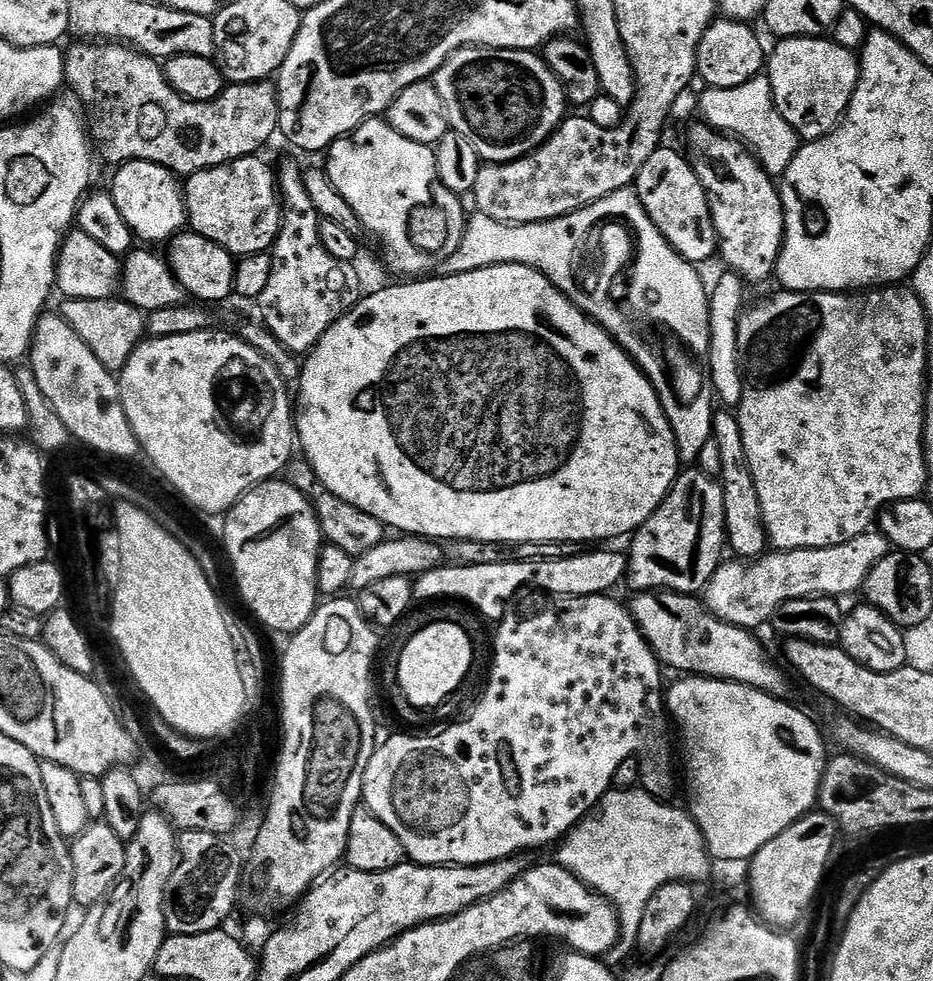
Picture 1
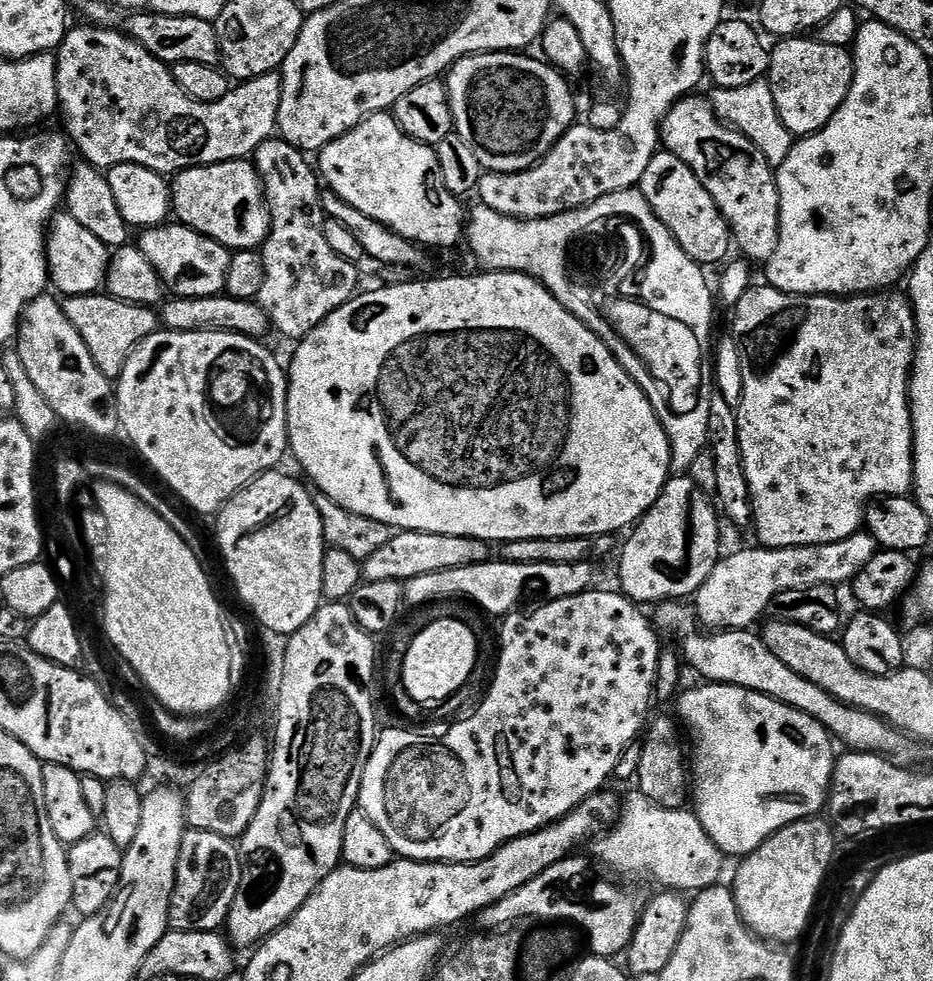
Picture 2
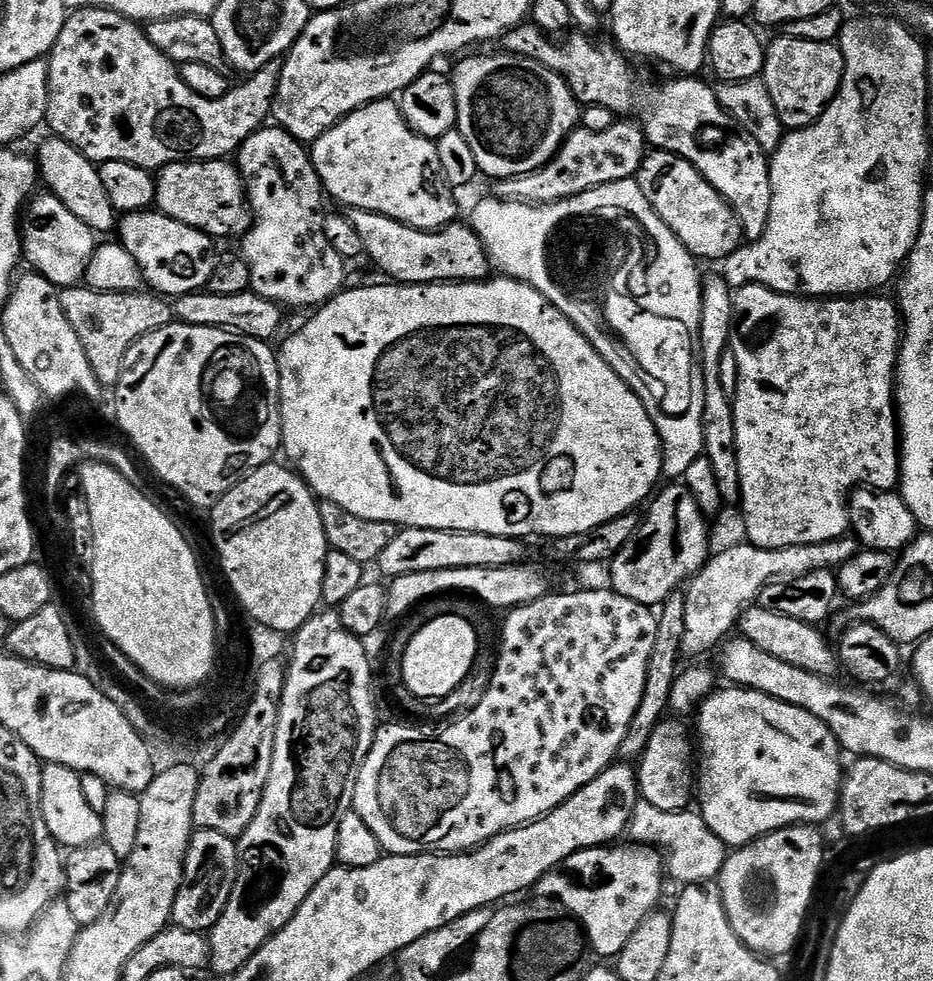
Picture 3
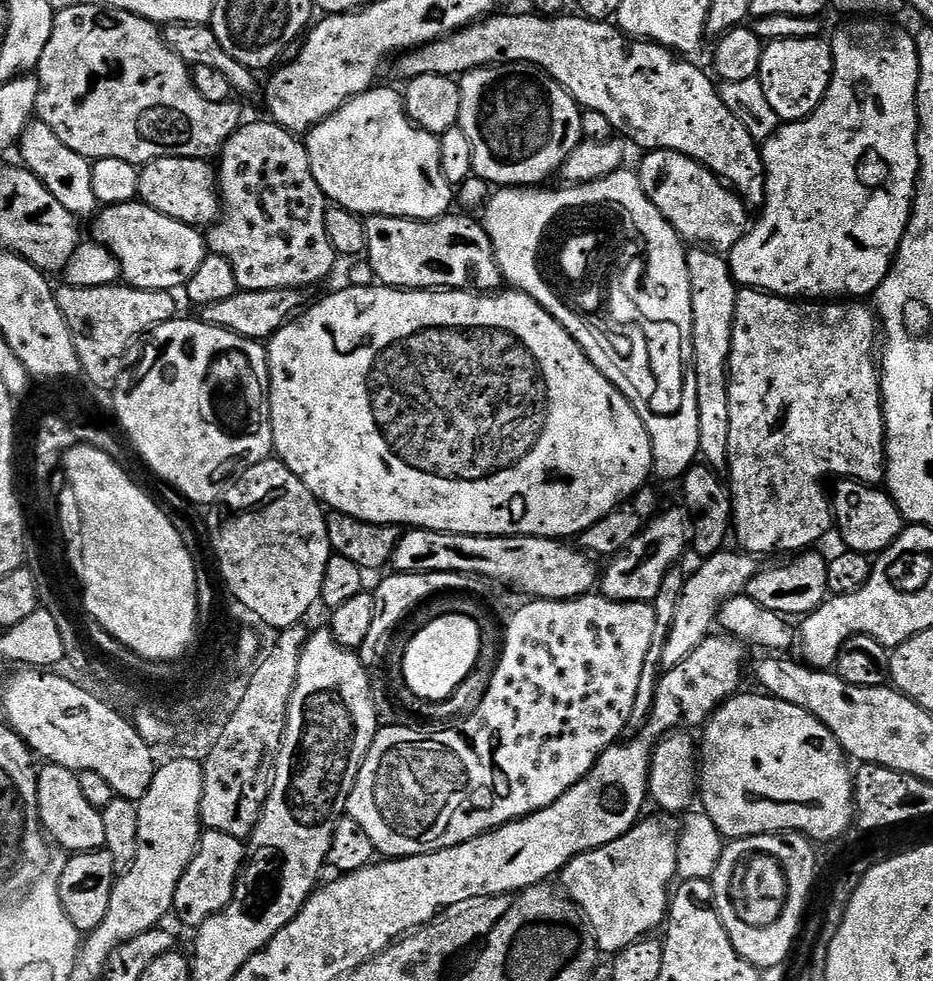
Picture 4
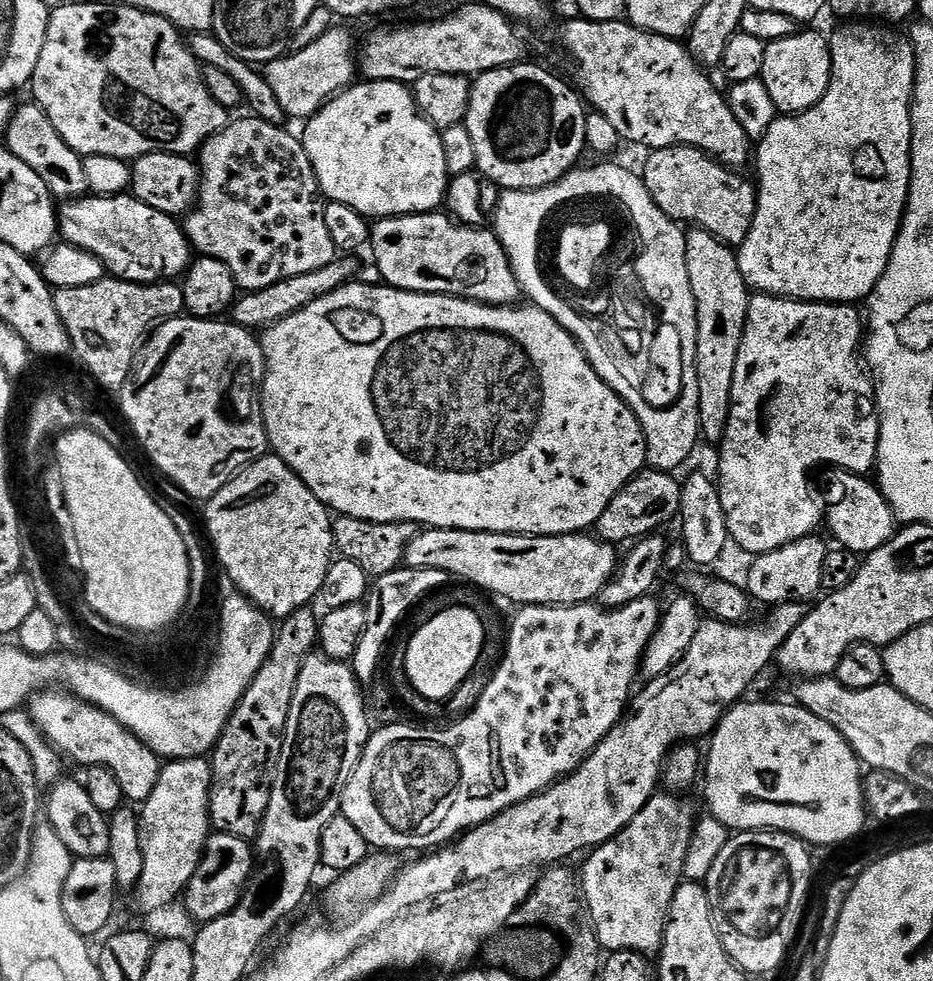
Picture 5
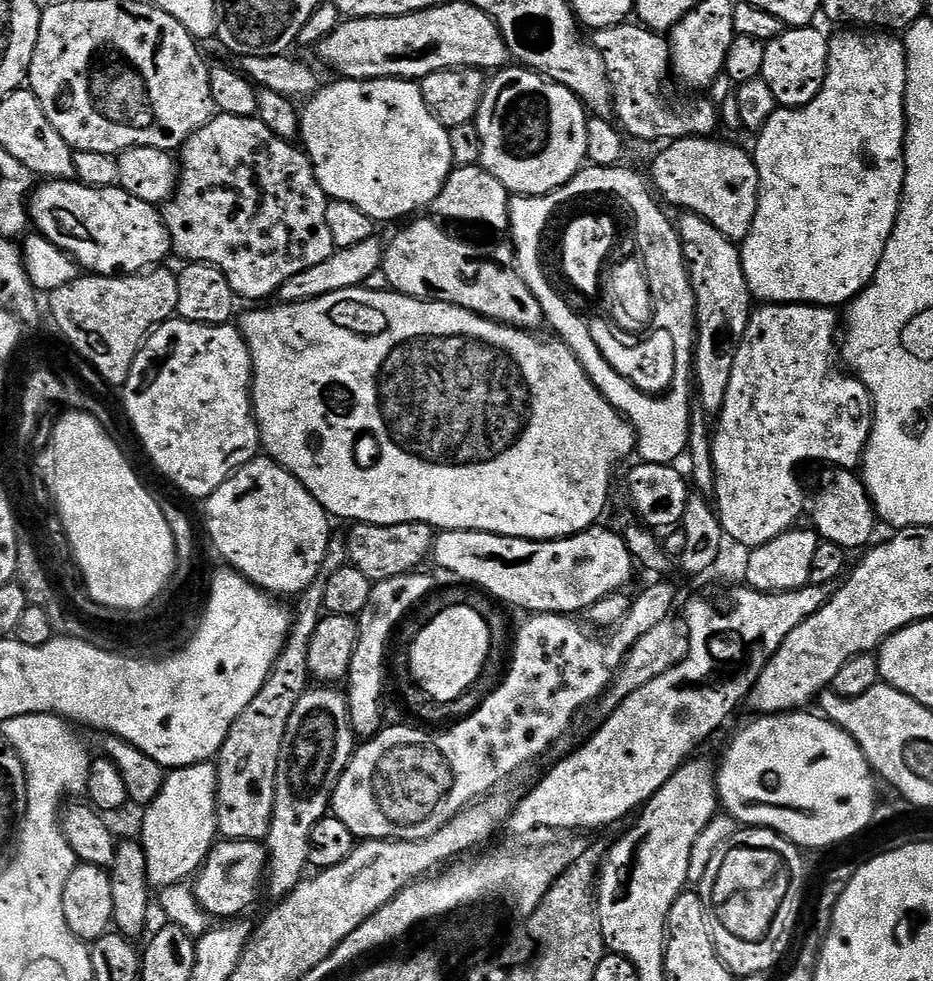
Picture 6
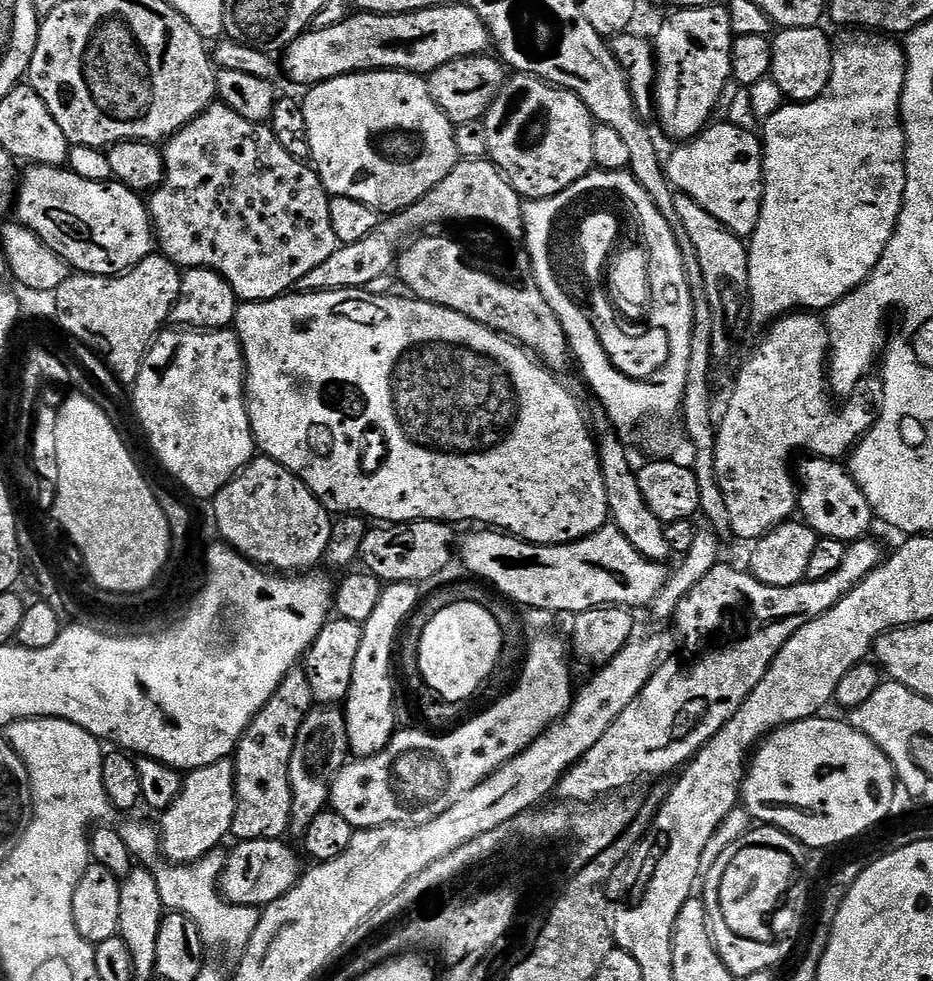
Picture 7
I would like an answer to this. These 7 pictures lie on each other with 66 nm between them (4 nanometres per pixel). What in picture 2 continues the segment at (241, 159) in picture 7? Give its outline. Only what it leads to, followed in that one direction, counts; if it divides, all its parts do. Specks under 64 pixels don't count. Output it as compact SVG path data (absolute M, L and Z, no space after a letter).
M282 138L263 140L254 153L256 173L262 177L264 201L268 203L268 213L272 219L268 236L259 249L260 261L264 264L264 281L260 286L258 303L268 316L269 325L275 331L277 328L291 342L303 340L310 330L317 328L334 310L338 310L358 292L357 265L353 261L338 258L338 254L334 254L334 250L326 243L322 184L317 169L313 165L311 168L308 160L305 153L290 146Z

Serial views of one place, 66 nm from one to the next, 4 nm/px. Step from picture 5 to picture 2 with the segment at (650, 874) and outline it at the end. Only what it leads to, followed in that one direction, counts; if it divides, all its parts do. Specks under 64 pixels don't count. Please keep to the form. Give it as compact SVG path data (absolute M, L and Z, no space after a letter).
M569 858L550 866L550 870L542 870L542 874L538 874L538 878L530 878L526 886L518 886L518 890L506 894L506 898L482 909L478 913L478 921L484 927L481 929L496 930L501 926L512 926L515 920L567 922L588 935L591 955L619 957L619 952L621 955L632 941L636 924L640 920L641 901L636 901L634 893L611 884L616 883L611 879L588 880L587 866L575 859Z

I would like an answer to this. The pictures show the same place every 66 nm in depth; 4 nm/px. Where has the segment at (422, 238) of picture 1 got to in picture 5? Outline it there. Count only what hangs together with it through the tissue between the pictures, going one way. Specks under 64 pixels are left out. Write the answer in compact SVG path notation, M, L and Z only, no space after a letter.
M393 80L353 83L309 116L303 128L304 149L321 193L331 203L345 204L369 218L434 212L445 203L450 177L442 138L421 116L409 85Z

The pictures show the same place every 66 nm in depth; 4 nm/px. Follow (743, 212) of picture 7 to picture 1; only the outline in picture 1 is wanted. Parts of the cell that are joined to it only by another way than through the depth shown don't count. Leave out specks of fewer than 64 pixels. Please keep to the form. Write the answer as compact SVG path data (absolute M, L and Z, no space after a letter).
M667 146L657 148L654 154L650 154L650 158L646 158L646 166L642 166L636 175L634 187L640 195L640 205L656 229L664 235L666 242L670 242L672 249L684 260L703 266L718 252L712 211L708 205L708 192L702 186L698 174L681 153L680 156Z

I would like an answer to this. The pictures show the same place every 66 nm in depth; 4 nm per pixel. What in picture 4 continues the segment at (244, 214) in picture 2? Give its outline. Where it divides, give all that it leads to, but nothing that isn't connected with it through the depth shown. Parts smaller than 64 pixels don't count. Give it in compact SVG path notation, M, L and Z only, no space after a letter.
M158 158L139 169L139 199L146 206L193 226L211 226L222 215L222 201L218 187L218 172L211 168L208 160L191 160L190 158Z

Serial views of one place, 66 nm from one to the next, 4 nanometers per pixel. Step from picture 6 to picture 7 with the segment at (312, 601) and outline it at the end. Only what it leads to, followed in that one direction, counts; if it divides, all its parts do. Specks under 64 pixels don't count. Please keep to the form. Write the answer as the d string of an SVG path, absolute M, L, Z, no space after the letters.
M295 666L285 674L276 692L248 723L231 757L235 773L234 807L231 835L241 840L278 840L285 834L288 814L292 812L292 789L288 783L288 763L294 738L310 704L308 679L303 667Z

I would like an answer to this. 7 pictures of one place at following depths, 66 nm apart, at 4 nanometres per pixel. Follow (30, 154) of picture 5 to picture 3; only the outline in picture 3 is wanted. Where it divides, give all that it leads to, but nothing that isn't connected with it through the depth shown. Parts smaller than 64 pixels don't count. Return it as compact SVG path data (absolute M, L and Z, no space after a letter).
M59 138L47 139L41 142L38 155L38 172L43 183L44 180L48 183L47 191L57 196L62 206L74 214L74 218L86 222L92 232L103 234L111 228L113 231L118 224L118 213L110 202L110 194L106 194L106 186L102 186L99 167L86 159L77 148L70 146L70 142Z

